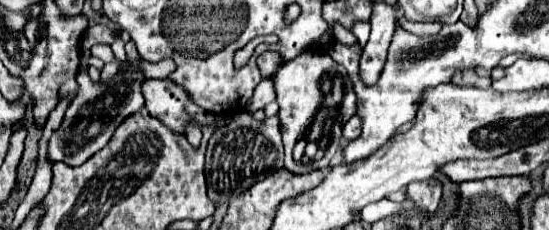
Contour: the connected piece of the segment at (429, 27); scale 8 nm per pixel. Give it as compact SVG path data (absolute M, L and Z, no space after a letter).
M400 17L398 19L400 27L410 31L410 33L416 33L416 35L434 35L440 31L442 23L440 21L432 21L432 23L414 23L414 21L408 21L406 17Z

